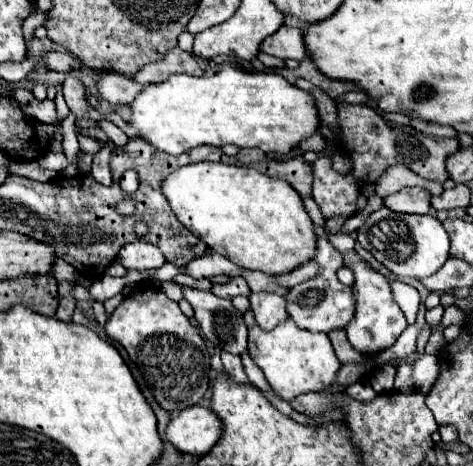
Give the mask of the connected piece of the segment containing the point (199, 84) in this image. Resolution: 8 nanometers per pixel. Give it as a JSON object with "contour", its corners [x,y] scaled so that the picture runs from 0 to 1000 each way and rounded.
{"contour":[[[490,139],[469,144],[469,152],[444,165],[359,161],[342,178],[313,178],[271,230],[271,273],[288,281],[288,294],[309,298],[321,315],[355,333],[381,333],[423,311],[550,315],[558,328],[609,328],[643,294],[672,277],[672,238],[651,195],[630,191],[588,157],[520,157]]]}

